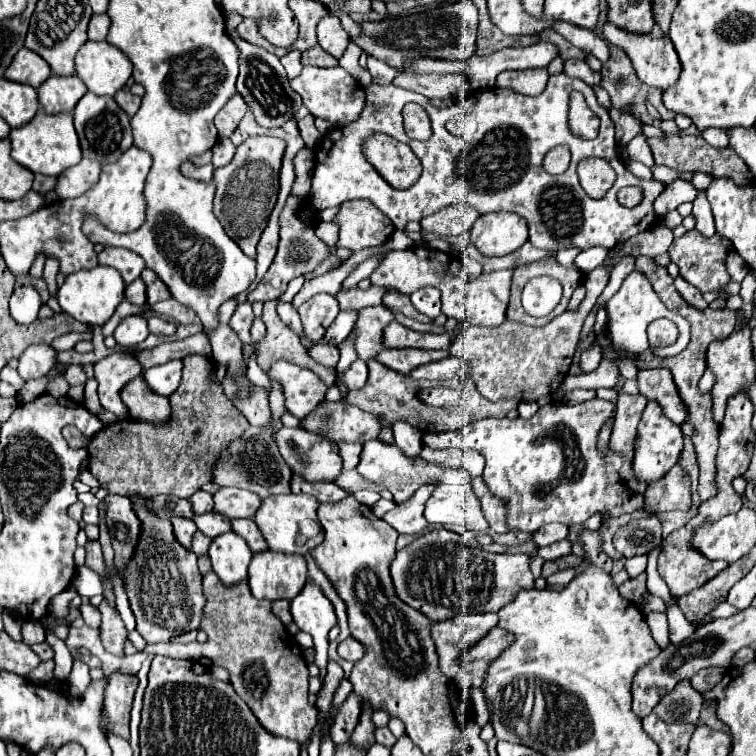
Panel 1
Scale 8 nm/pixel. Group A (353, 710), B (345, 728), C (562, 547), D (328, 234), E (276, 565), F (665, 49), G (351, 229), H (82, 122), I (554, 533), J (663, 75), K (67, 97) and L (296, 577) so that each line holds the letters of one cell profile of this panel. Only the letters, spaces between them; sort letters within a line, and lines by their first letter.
A B
C
D
E L
F J
G
H
I
K

